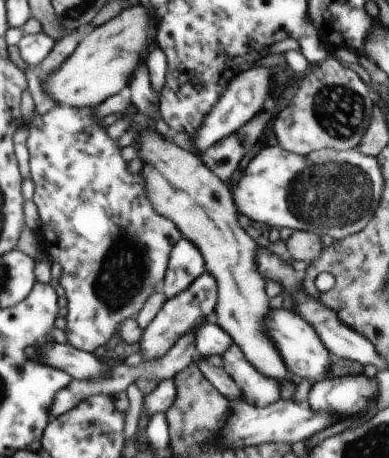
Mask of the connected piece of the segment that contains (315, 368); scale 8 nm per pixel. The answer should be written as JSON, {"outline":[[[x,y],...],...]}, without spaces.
{"outline":[[[272,309],[272,313],[267,316],[265,324],[267,325],[268,337],[279,349],[279,354],[283,357],[288,372],[293,374],[294,378],[305,378],[316,382],[326,377],[326,374],[330,372],[330,355],[328,355],[328,350],[310,323],[293,311]]]}

